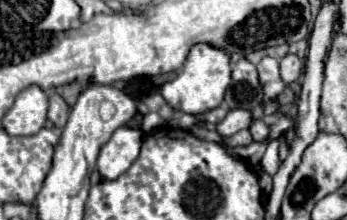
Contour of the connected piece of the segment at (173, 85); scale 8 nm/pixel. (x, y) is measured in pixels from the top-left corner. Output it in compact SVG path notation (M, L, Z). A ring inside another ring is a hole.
M196 44L188 54L184 70L172 82L166 82L162 86L162 96L172 110L186 114L204 114L222 104L224 92L230 84L230 72L230 58L222 50L208 44Z

